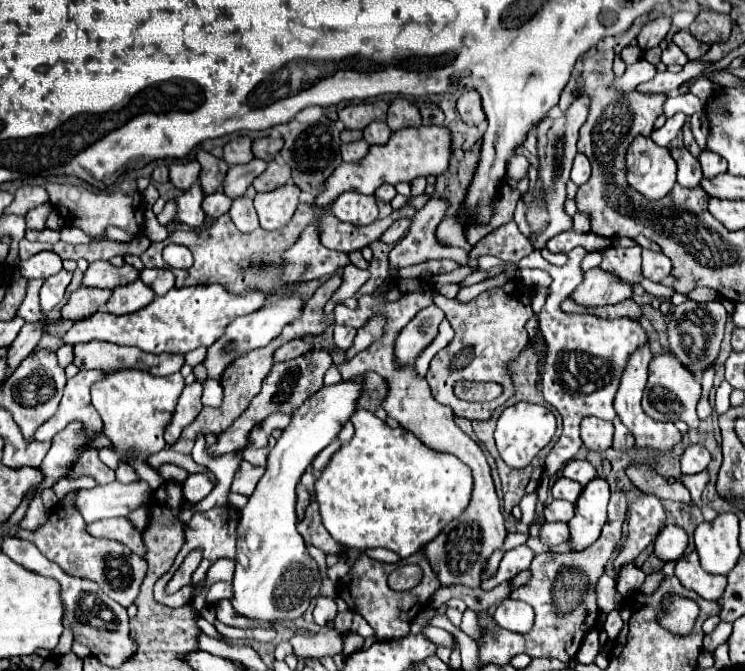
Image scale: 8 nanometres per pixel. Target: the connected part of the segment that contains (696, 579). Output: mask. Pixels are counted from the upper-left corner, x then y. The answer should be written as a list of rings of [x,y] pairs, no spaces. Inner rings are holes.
[[[691,551],[689,555],[683,555],[675,563],[675,575],[683,583],[683,587],[693,589],[705,599],[721,599],[727,585],[725,575],[711,575],[701,569],[699,557],[695,555],[695,551]]]

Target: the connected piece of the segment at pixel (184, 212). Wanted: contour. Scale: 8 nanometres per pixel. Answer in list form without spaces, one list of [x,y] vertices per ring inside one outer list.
[[[195,183],[189,191],[185,191],[181,197],[177,197],[177,205],[179,205],[179,213],[177,213],[177,221],[187,223],[191,227],[199,227],[201,221],[205,219],[203,215],[203,203],[205,195],[203,189],[199,187],[199,183]]]

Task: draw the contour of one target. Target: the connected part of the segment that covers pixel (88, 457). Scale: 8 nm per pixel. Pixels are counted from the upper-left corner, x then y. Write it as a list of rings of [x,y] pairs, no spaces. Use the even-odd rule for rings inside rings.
[[[85,451],[83,459],[79,459],[79,463],[75,463],[75,471],[71,471],[71,475],[67,475],[67,479],[79,479],[79,477],[93,477],[97,481],[97,485],[105,485],[115,481],[115,471],[109,469],[99,457],[97,451]]]

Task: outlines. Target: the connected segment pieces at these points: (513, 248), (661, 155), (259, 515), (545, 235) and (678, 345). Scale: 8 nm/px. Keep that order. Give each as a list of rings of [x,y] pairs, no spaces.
[[[509,221],[503,227],[491,231],[471,249],[469,265],[477,267],[479,255],[493,255],[503,261],[519,261],[525,255],[529,255],[533,249],[535,247],[531,247],[531,239],[519,231],[515,221]]]
[[[637,135],[629,147],[635,161],[627,157],[627,183],[647,199],[663,199],[675,181],[675,161],[667,147],[659,147],[651,137]]]
[[[361,375],[321,387],[297,409],[291,423],[277,439],[277,445],[271,449],[265,475],[257,483],[255,493],[249,497],[247,507],[241,509],[237,527],[237,567],[231,599],[237,613],[283,623],[303,615],[309,607],[309,601],[317,597],[321,577],[317,563],[309,555],[305,541],[297,531],[295,487],[317,453],[325,449],[339,435],[341,427],[351,419],[361,393]]]
[[[587,97],[575,99],[575,103],[567,109],[567,113],[559,119],[543,119],[537,127],[537,147],[539,147],[539,159],[541,159],[541,169],[539,169],[539,181],[535,191],[529,197],[523,197],[521,203],[527,203],[527,221],[533,231],[533,245],[537,249],[543,249],[545,243],[573,227],[573,219],[563,211],[565,203],[565,183],[569,181],[569,171],[573,165],[573,157],[577,153],[577,137],[579,129],[587,119]]]
[[[685,301],[685,303],[677,305],[669,317],[669,323],[667,323],[671,351],[691,371],[703,371],[705,367],[709,367],[715,361],[715,357],[719,353],[725,321],[727,321],[727,311],[719,301],[709,301],[709,303]]]

